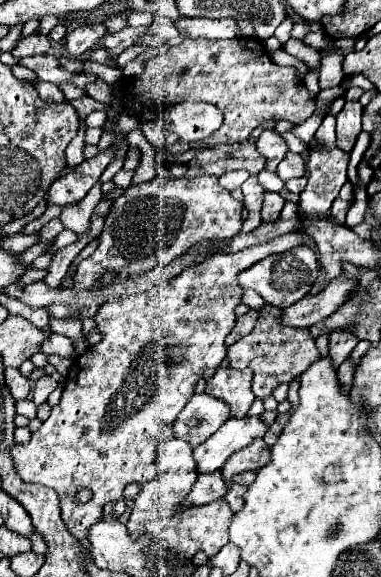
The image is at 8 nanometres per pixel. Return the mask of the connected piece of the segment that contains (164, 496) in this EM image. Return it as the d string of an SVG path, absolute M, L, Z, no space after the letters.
M170 439L162 447L162 453L158 455L156 467L158 467L158 475L152 481L144 483L140 487L138 497L134 499L132 513L126 521L126 529L130 537L140 539L142 535L146 535L152 541L166 543L166 549L172 555L184 559L192 559L198 551L204 551L208 557L214 557L228 543L228 527L234 511L230 511L224 499L218 499L215 504L210 505L182 507L186 495L190 493L192 485L198 479L192 447L186 445L186 441Z

